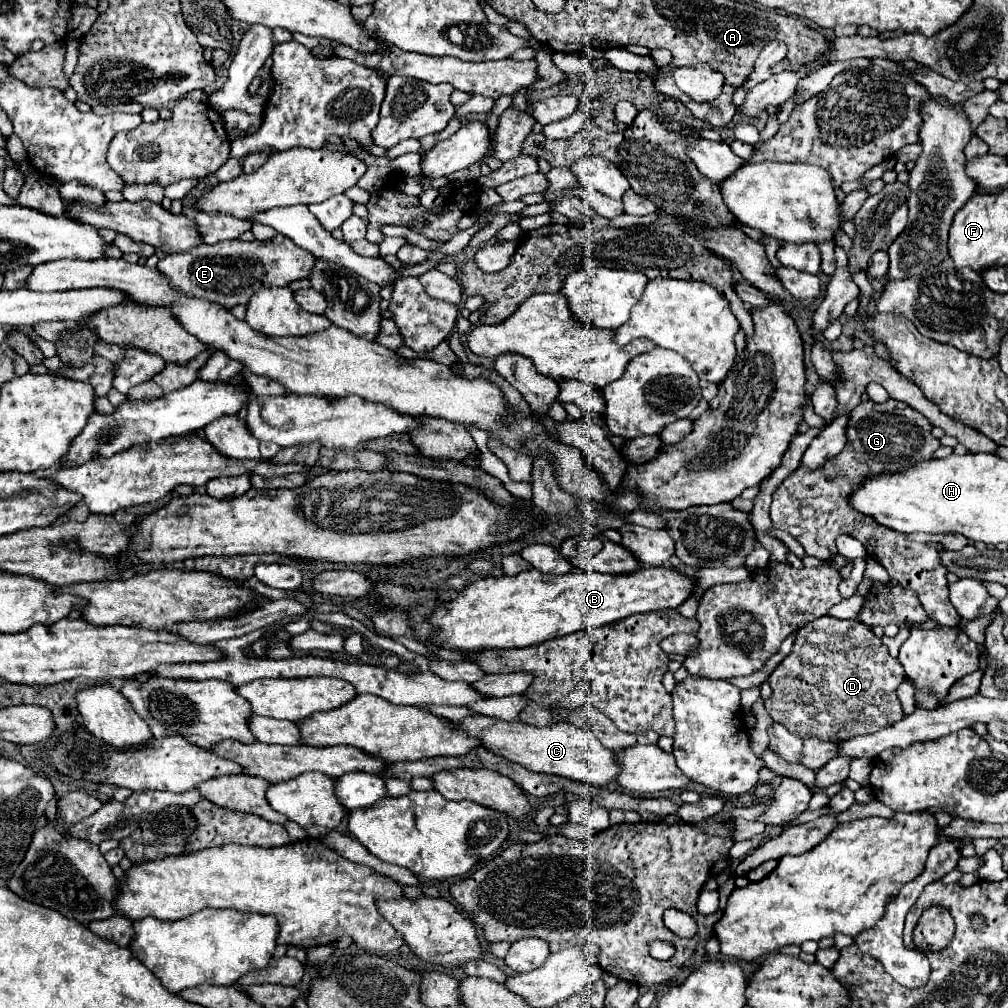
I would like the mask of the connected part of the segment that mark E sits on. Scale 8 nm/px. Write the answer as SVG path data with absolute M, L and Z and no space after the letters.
M277 234L269 242L243 242L237 238L213 246L199 244L191 248L191 252L167 254L159 260L157 268L171 280L175 288L191 296L221 304L229 310L237 304L247 304L259 288L287 286L293 280L307 278L313 264L315 256L311 256L311 252L299 248L295 242L287 240L287 236Z

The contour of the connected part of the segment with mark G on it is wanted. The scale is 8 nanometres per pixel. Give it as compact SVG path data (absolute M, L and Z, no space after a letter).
M887 400L883 404L861 402L849 412L845 438L845 448L835 458L827 460L813 472L807 472L805 466L799 466L779 484L769 508L773 526L789 532L805 548L805 554L819 560L829 560L835 556L837 536L855 536L865 546L867 556L877 560L893 580L897 580L903 588L911 588L917 592L931 620L941 626L957 626L961 618L949 602L945 580L947 570L939 560L939 550L927 544L909 542L905 534L883 528L873 518L863 516L847 506L849 494L861 486L865 476L885 472L893 474L911 468L911 464L917 464L921 460L929 460L941 446L939 440L931 436L931 422L923 414L897 400Z

